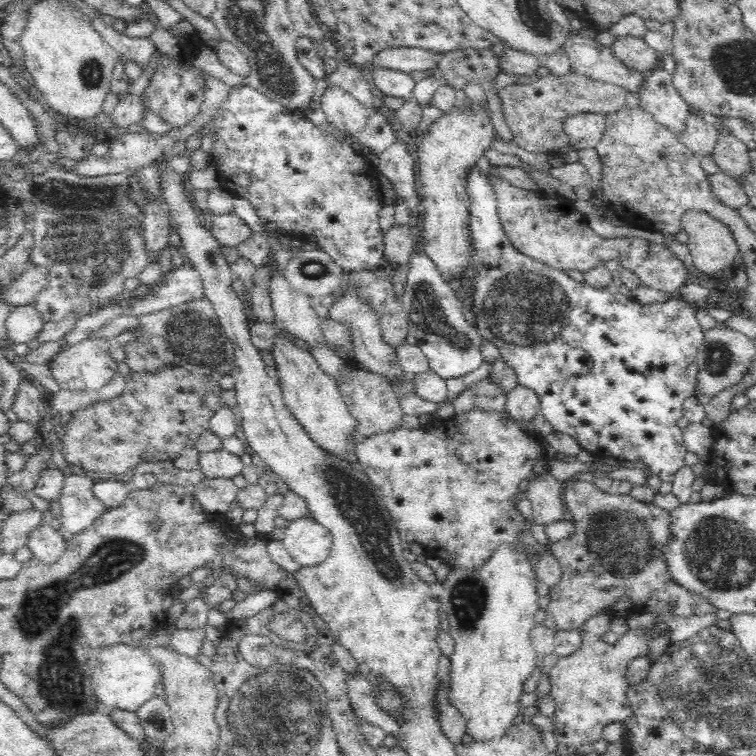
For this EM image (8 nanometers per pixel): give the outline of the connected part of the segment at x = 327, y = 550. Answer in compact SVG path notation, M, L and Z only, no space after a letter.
M310 515L290 520L284 529L284 548L303 568L320 564L330 556L333 536Z

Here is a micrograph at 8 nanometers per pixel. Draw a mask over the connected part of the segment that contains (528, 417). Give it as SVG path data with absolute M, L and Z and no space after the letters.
M516 386L506 396L505 411L508 417L520 426L526 426L534 420L534 416L540 413L539 397L534 390L526 389L524 386Z

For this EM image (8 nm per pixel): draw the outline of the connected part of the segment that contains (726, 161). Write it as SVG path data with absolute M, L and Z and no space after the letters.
M726 125L718 132L718 140L712 156L720 171L738 179L751 168L749 149L745 142L737 139Z

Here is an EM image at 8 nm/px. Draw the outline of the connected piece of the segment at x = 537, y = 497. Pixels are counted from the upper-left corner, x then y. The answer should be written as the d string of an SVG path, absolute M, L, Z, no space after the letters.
M548 469L543 474L530 474L532 476L524 494L530 500L532 518L545 528L550 522L563 519L566 510L562 500L564 485Z

